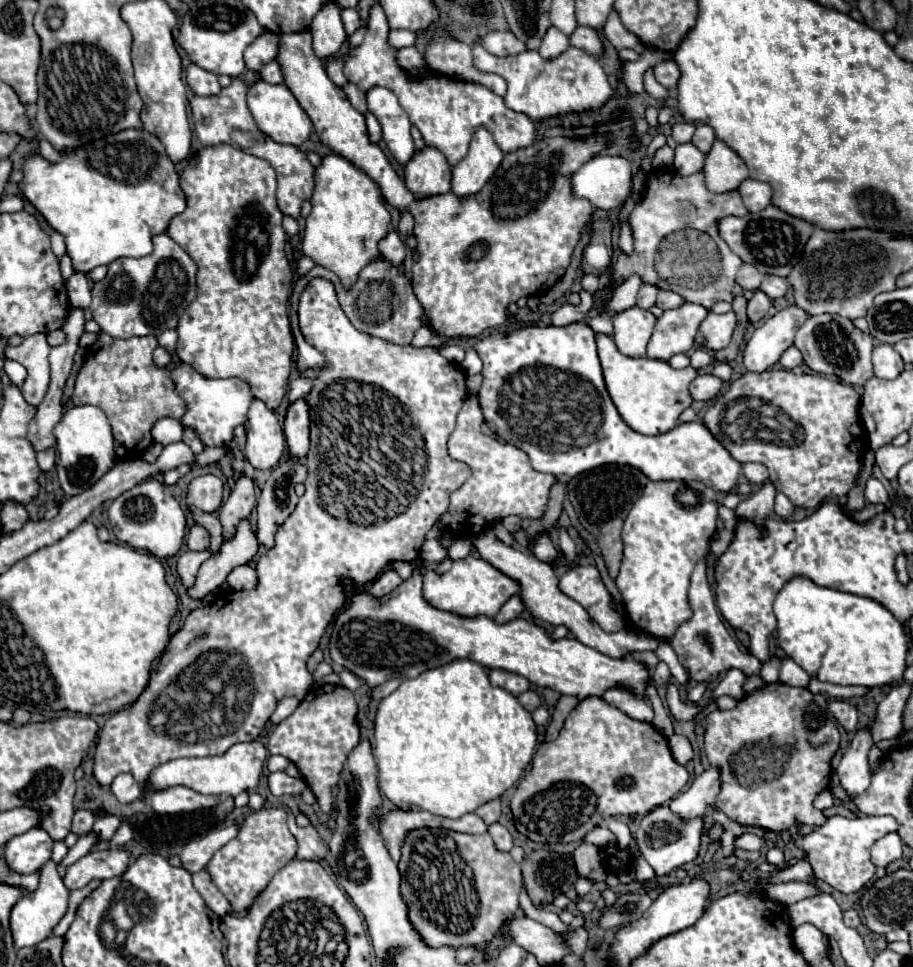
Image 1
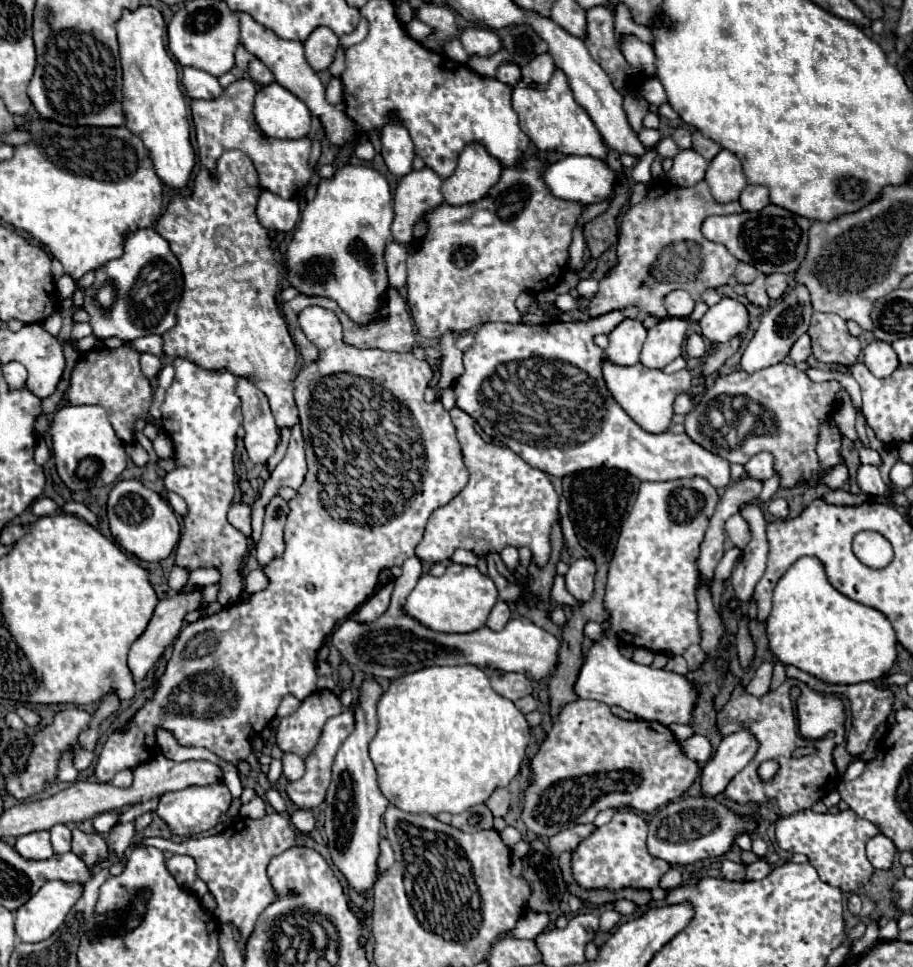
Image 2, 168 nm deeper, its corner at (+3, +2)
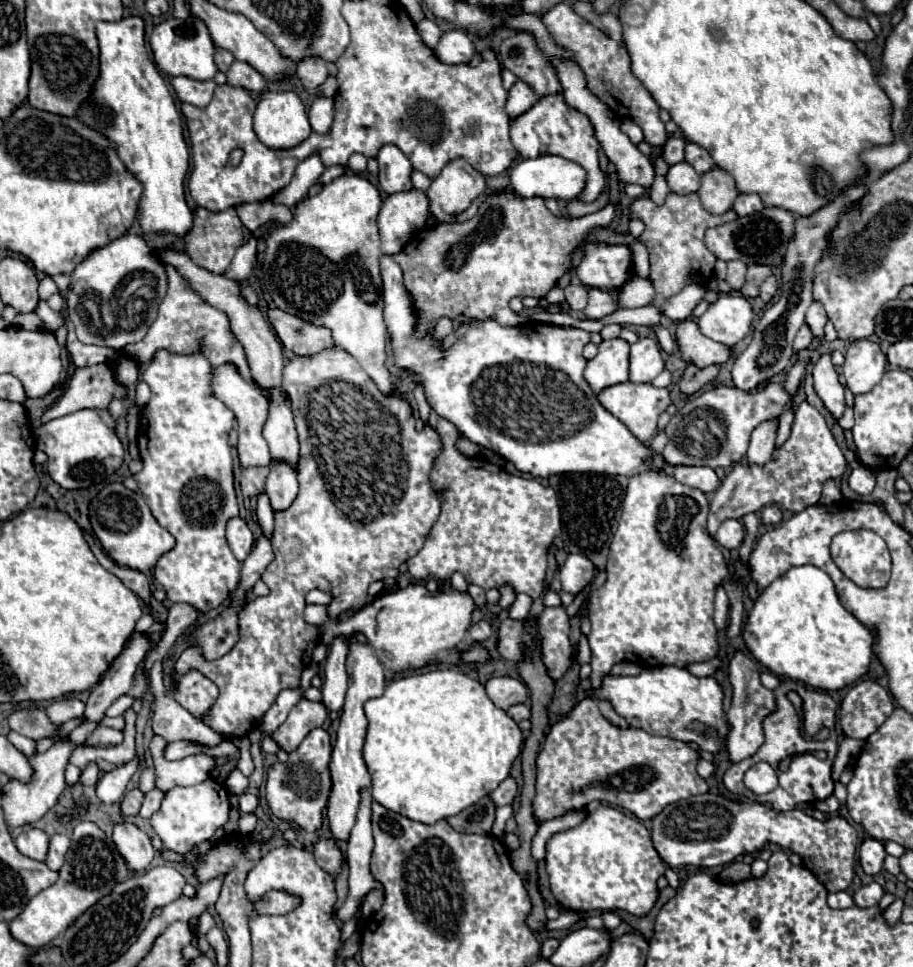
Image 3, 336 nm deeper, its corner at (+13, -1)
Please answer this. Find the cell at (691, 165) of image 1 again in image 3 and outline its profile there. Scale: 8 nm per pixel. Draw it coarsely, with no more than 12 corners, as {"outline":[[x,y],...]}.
{"outline":[[687,161],[669,167],[671,191],[699,189],[699,175]]}

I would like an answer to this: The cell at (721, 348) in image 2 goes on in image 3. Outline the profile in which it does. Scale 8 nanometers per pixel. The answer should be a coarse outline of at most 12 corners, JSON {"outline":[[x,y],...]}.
{"outline":[[689,365],[679,381],[685,395],[697,393],[707,383],[715,381],[717,365],[697,369]]}

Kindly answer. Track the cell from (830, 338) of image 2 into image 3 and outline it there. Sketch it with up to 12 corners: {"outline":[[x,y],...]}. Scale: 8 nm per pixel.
{"outline":[[813,301],[807,309],[807,325],[823,339],[827,323],[825,307]]}

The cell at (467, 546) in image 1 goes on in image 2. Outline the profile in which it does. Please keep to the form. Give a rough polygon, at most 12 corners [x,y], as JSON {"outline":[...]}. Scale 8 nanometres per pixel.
{"outline":[[457,550],[451,558],[457,564],[477,564],[477,556],[469,550]]}

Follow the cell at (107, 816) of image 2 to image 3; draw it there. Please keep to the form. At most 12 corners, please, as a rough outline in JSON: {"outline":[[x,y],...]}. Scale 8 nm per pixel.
{"outline":[[139,787],[123,797],[123,815],[137,815],[143,793]]}

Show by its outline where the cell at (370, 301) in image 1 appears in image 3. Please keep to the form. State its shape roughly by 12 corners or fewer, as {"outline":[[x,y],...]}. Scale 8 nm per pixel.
{"outline":[[281,309],[269,323],[285,349],[315,355],[333,347],[331,331]]}

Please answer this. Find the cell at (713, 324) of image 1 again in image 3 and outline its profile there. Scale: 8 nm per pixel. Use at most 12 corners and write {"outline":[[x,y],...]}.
{"outline":[[721,295],[699,329],[733,347],[755,313],[743,295]]}

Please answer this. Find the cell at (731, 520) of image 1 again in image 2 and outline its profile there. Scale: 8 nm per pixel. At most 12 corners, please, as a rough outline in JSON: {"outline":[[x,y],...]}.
{"outline":[[741,514],[725,522],[725,532],[737,548],[745,548],[751,534]]}

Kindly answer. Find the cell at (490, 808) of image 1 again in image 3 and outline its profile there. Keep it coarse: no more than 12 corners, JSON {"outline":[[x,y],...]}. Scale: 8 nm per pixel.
{"outline":[[513,777],[501,781],[491,793],[497,807],[513,803],[517,781]]}

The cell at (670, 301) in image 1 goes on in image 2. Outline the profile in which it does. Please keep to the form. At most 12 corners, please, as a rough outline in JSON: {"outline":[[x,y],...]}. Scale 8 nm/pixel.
{"outline":[[673,290],[665,302],[667,314],[689,316],[693,298],[685,290]]}

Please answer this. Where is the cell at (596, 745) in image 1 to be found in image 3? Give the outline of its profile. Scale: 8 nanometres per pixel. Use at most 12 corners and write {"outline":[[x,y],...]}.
{"outline":[[595,699],[551,727],[537,821],[599,799],[653,819],[709,791],[683,741]]}

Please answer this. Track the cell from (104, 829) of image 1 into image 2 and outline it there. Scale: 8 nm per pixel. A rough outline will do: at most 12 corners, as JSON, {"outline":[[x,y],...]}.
{"outline":[[159,798],[129,806],[119,814],[119,822],[133,822],[141,814],[155,810]]}

